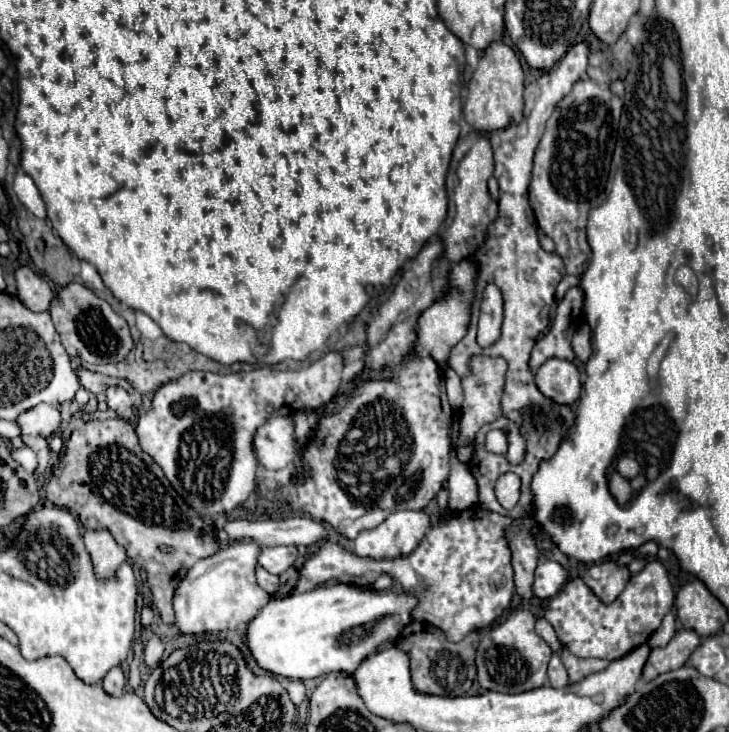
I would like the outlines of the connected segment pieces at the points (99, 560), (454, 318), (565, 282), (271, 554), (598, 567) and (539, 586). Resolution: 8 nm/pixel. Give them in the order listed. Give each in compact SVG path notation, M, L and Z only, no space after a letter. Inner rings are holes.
M101 528L101 530L87 530L83 540L85 540L87 552L91 554L97 578L113 576L117 566L127 560L125 548L119 546L115 542L115 538L111 536L111 532L107 532L105 528Z
M465 258L451 268L449 282L451 288L443 300L431 304L419 318L419 338L415 344L415 352L419 356L433 356L441 368L445 368L445 360L449 358L451 348L465 336L469 324L469 304L473 300L473 286L475 286L475 264Z
M565 276L561 282L559 282L559 286L557 286L557 300L561 300L563 296L565 296L565 292L569 290L569 288L573 288L573 286L577 286L579 284L579 278L577 276Z
M273 546L273 548L263 548L259 564L271 574L283 574L289 566L295 564L297 558L299 558L297 546Z
M605 560L601 564L595 564L591 566L583 580L587 582L587 586L601 598L601 602L609 604L613 602L621 592L623 588L627 586L627 580L631 578L629 570L625 566L619 566L615 564L613 560Z
M553 560L539 562L535 570L535 596L537 598L551 598L559 592L559 588L569 580L569 572Z

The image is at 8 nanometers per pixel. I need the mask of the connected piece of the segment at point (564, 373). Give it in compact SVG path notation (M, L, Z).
M561 358L547 360L535 374L535 384L543 396L555 400L557 404L573 404L581 394L579 370Z

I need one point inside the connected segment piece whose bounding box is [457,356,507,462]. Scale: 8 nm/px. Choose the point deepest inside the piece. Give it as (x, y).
(483, 387)

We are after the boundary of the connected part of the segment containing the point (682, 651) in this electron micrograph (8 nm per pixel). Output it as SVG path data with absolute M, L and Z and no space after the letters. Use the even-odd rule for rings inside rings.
M685 628L677 630L675 638L665 648L651 650L651 656L643 668L643 678L653 680L663 672L681 668L699 644L701 644L701 638L693 630L685 630Z

